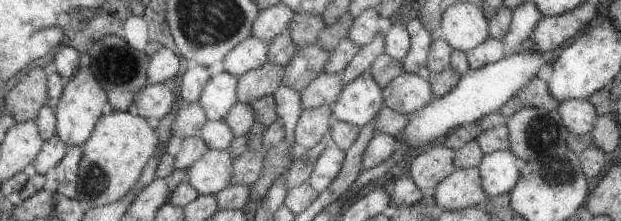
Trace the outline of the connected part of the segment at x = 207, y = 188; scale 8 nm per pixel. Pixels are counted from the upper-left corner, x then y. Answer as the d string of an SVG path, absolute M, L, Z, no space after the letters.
M207 150L187 169L187 183L198 195L214 195L230 184L231 163L226 150Z

